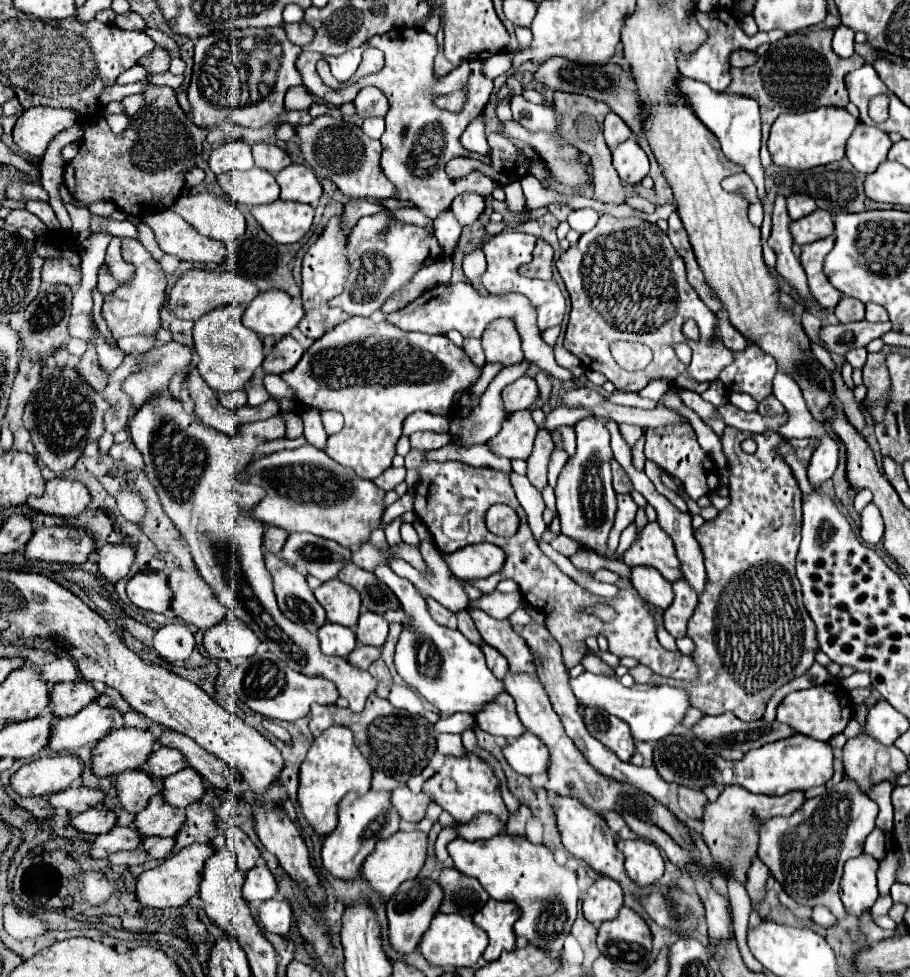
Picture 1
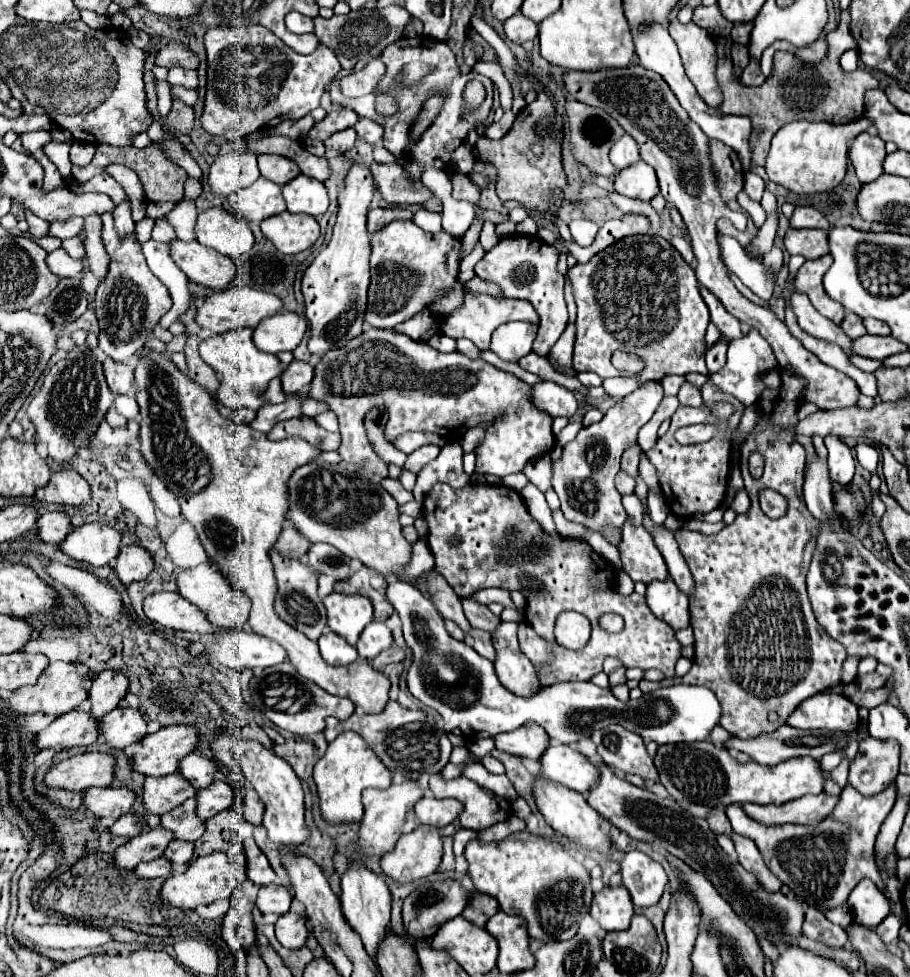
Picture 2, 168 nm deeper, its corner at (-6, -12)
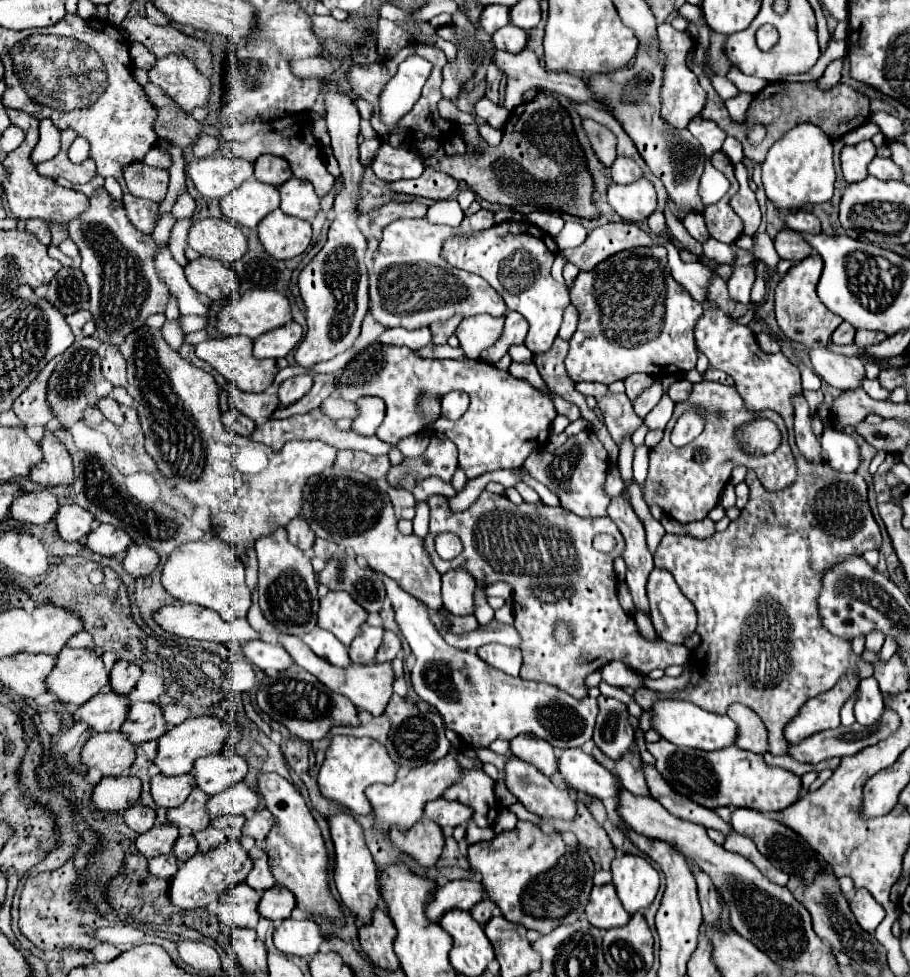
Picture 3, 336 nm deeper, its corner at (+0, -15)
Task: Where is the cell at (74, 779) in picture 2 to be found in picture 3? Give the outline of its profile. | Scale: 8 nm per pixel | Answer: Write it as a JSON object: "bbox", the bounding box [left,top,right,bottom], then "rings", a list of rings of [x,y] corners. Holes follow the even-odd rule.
{"bbox":[83,733,135,777],"rings":[[[95,733],[83,747],[85,765],[97,767],[103,777],[127,775],[135,761],[135,745],[125,733]]]}

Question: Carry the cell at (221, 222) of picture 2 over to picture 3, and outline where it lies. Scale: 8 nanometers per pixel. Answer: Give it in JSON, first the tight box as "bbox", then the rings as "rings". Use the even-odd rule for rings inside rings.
{"bbox":[189,219,247,267],"rings":[[[201,219],[189,229],[189,245],[209,259],[219,259],[227,267],[247,251],[247,239],[239,227],[225,219]]]}

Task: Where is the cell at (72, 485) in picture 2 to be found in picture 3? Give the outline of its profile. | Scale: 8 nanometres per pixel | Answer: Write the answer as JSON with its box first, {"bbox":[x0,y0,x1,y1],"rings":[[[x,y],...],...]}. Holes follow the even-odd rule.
{"bbox":[31,431,73,487],"rings":[[[45,431],[41,439],[43,461],[41,465],[31,467],[31,481],[43,487],[57,487],[57,485],[71,485],[73,483],[73,463],[67,449],[59,443],[53,431]]]}

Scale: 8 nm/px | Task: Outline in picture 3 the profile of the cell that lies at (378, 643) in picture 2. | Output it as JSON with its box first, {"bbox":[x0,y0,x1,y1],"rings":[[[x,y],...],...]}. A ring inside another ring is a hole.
{"bbox":[349,623,383,663],"rings":[[[365,623],[365,627],[361,627],[361,635],[351,643],[349,647],[349,657],[353,663],[373,663],[375,661],[375,653],[381,645],[383,639],[383,627],[373,627],[369,623]]]}

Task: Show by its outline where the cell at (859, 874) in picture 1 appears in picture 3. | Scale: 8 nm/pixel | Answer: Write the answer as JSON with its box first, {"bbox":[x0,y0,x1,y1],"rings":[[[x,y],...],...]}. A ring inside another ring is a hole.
{"bbox":[851,889,885,933],"rings":[[[857,889],[853,899],[851,899],[851,911],[855,913],[857,923],[867,931],[873,933],[877,929],[877,925],[883,921],[885,917],[885,909],[873,899],[873,895],[869,895],[869,891],[865,889]]]}

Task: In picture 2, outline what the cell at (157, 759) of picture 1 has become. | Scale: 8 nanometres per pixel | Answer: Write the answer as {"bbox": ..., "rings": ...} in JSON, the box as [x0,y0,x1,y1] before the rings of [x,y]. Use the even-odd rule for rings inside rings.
{"bbox":[177,752,217,788],"rings":[[[195,752],[187,754],[181,762],[179,762],[179,768],[177,772],[195,788],[207,788],[207,784],[211,784],[213,780],[213,774],[217,772],[217,766],[213,760],[207,760]]]}

